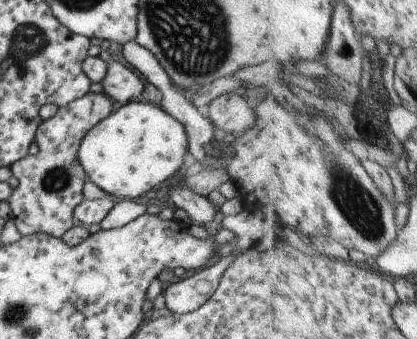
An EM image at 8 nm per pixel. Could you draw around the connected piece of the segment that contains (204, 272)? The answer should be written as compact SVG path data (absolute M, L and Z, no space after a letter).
M231 253L215 265L209 264L195 271L190 277L169 284L164 291L164 300L168 310L176 314L186 314L206 304L210 296L216 292L222 273L233 259L234 255Z

